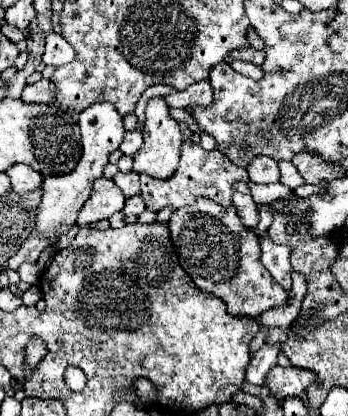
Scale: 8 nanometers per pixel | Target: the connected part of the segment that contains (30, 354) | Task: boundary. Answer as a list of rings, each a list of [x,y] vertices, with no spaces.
[[[31,340],[29,342],[29,346],[27,346],[27,370],[31,370],[31,368],[35,368],[39,362],[41,362],[41,358],[45,356],[45,344],[41,342],[41,340]]]

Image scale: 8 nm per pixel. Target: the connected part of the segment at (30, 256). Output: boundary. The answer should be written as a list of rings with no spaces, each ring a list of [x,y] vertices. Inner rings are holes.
[[[39,234],[29,236],[29,238],[21,244],[21,248],[3,264],[3,272],[7,272],[7,270],[17,270],[17,268],[21,266],[21,262],[37,262],[41,250],[45,250],[47,246],[49,246],[49,244],[47,244]]]

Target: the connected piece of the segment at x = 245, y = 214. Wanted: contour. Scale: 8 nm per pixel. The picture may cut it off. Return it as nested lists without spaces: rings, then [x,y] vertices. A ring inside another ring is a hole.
[[[243,182],[233,184],[233,206],[237,208],[237,214],[243,222],[243,226],[253,230],[259,222],[259,208],[257,208],[253,196],[249,194],[249,188]]]

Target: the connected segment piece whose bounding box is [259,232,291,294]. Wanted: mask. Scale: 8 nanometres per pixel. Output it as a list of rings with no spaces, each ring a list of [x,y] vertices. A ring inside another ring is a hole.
[[[263,232],[259,236],[261,240],[261,262],[271,272],[271,276],[287,290],[291,290],[291,264],[289,264],[289,248],[279,246],[273,240],[269,240],[269,234]]]

